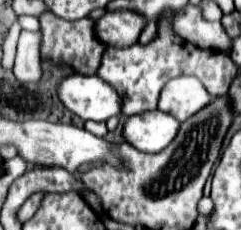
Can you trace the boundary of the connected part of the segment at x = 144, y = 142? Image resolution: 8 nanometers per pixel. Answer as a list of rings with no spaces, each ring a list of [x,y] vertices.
[[[155,109],[129,117],[123,129],[123,137],[139,151],[159,153],[171,145],[175,133],[179,133],[179,125],[181,123],[175,121],[175,117]]]

